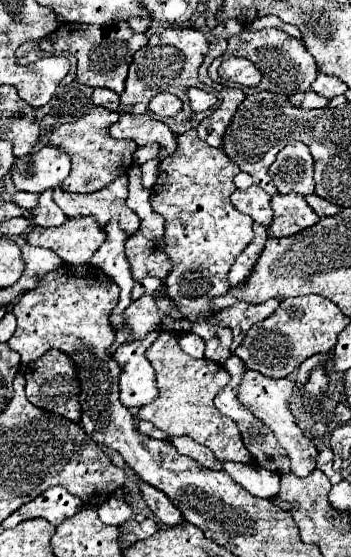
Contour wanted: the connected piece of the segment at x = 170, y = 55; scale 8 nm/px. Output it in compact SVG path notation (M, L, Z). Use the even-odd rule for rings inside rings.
M158 28L152 34L152 38L148 40L148 44L134 54L134 60L132 60L130 72L128 72L128 80L126 80L126 90L120 94L120 98L122 98L120 108L126 108L126 112L147 114L152 119L161 120L176 136L196 128L208 116L208 112L200 112L194 120L190 120L192 108L190 108L190 102L184 94L184 88L202 86L200 80L198 80L198 68L200 68L206 54L208 54L208 40L200 30L192 30L192 28ZM160 92L170 92L170 94L174 94L182 100L184 106L178 112L178 116L160 118L148 110L148 102Z

